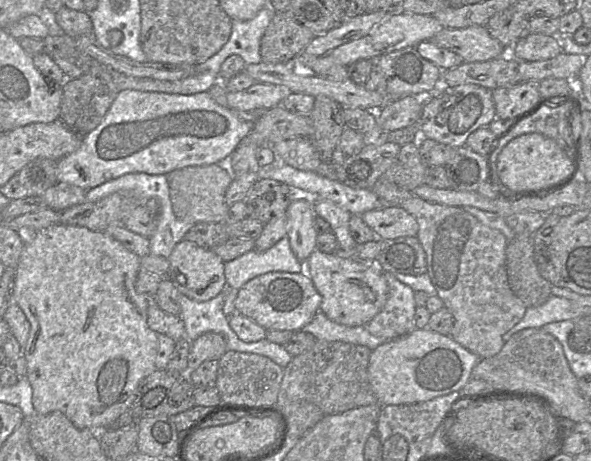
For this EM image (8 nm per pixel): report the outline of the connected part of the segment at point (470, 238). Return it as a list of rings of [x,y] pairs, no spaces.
[[[383,178],[378,179],[371,190],[391,205],[401,207],[415,217],[419,225],[416,237],[426,253],[427,273],[437,296],[454,317],[450,334],[453,340],[482,359],[498,354],[504,346],[503,335],[522,320],[527,309],[508,283],[505,255],[508,240],[504,234],[482,224],[463,207],[426,201]]]

